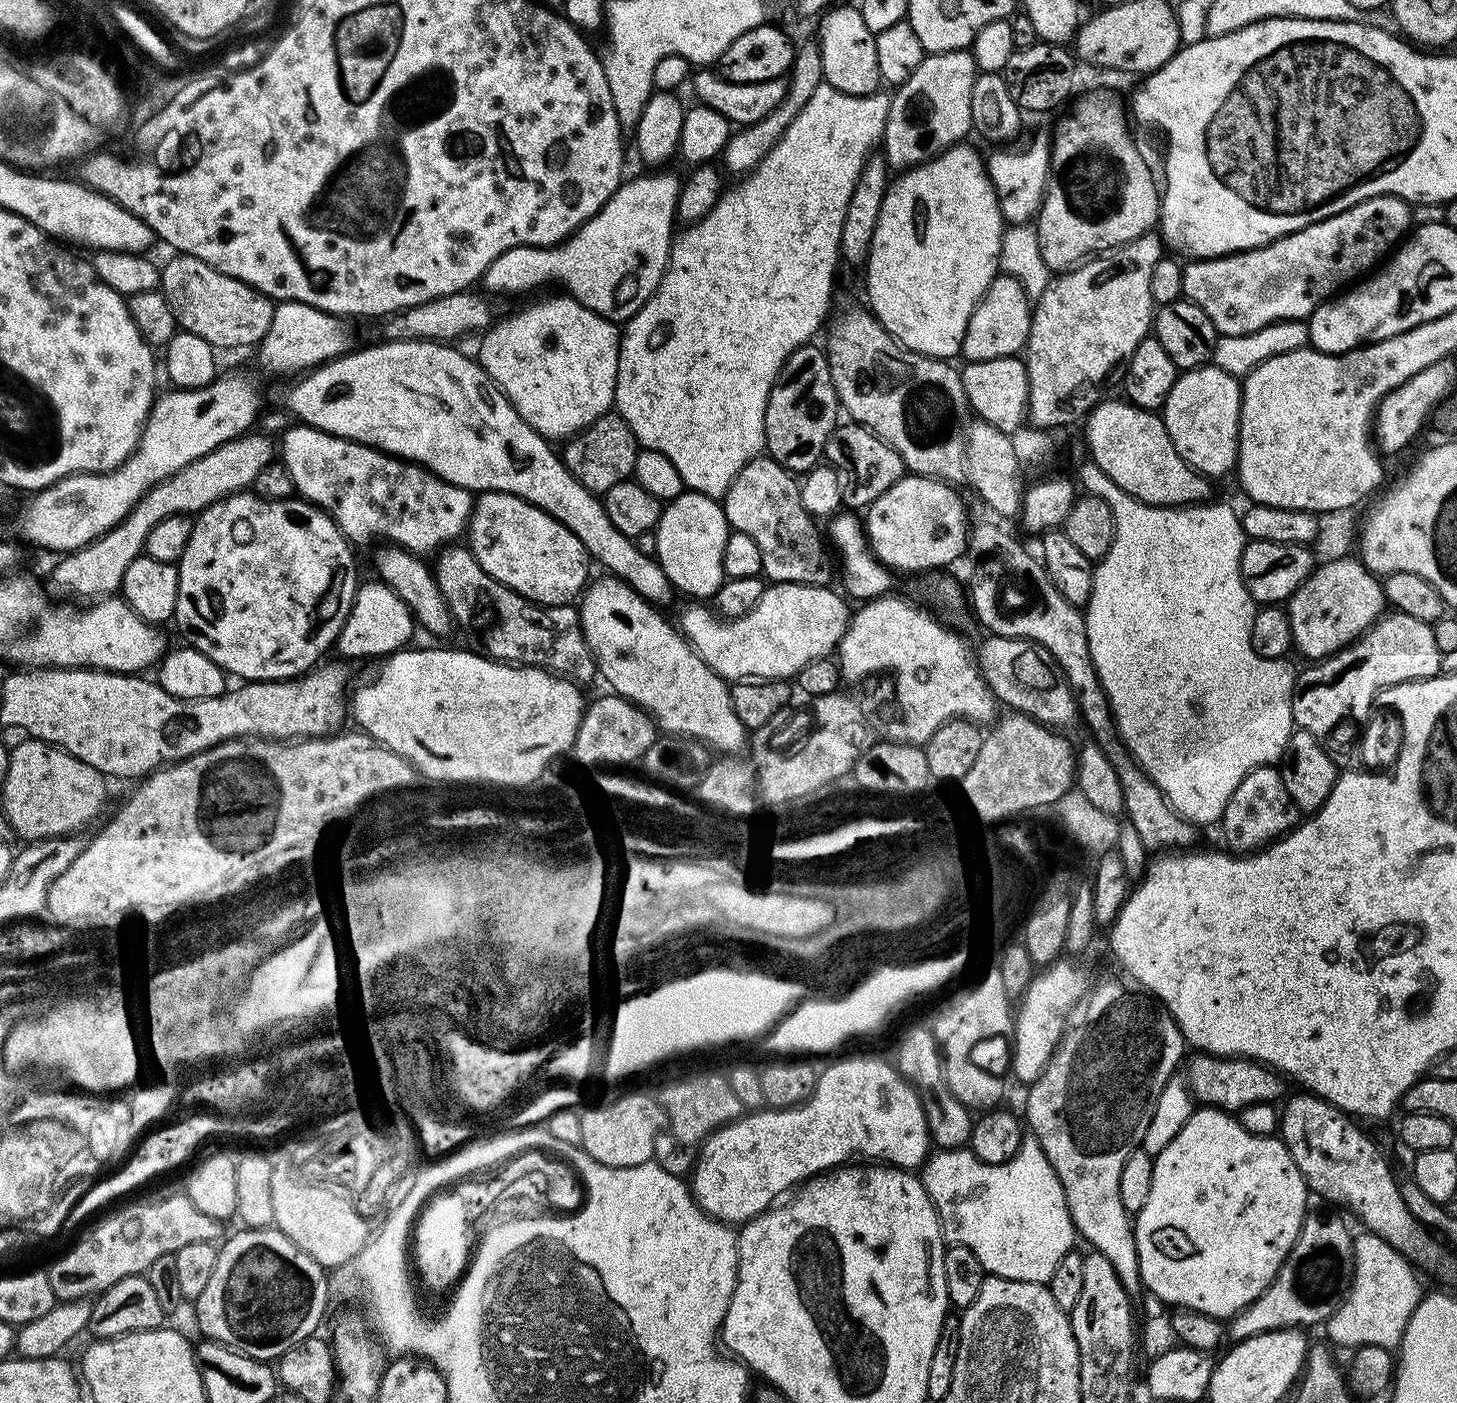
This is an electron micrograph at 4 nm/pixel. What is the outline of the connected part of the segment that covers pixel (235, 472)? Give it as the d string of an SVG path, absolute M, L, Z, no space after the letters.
M257 434L239 436L210 450L210 454L202 454L202 458L190 462L190 466L182 466L182 470L145 492L144 497L132 507L130 514L118 526L84 548L79 548L77 552L69 552L57 559L60 561L52 572L51 591L73 596L76 602L95 602L115 597L120 591L122 574L126 574L134 558L141 556L146 537L158 522L162 522L162 518L191 517L226 496L251 489L254 474L263 472L273 460L273 437Z

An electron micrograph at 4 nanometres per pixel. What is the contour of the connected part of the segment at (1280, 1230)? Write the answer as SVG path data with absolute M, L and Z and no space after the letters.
M1197 1107L1178 1138L1155 1156L1150 1199L1134 1216L1141 1285L1165 1306L1189 1308L1222 1321L1237 1316L1271 1286L1290 1254L1310 1212L1308 1196L1309 1186L1283 1139L1250 1134L1223 1108Z

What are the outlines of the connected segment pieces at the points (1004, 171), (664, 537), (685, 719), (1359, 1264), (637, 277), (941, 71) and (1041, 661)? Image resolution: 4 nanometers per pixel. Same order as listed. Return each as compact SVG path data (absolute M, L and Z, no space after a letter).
M1040 132L1037 134L1036 137L1033 138L1032 141L1029 142L1028 145L1025 146L1025 148L1016 149L1016 148L1008 148L1008 147L1012 147L1012 146L1001 147L1004 148L1001 150L1001 152L996 152L993 154L992 157L990 155L987 157L986 167L988 169L988 177L991 178L992 185L996 187L996 196L1000 200L1000 212L1003 214L1005 221L1007 221L1009 225L1027 224L1029 223L1029 221L1033 219L1033 217L1037 215L1037 213L1039 213L1040 203L1042 203L1042 201L1044 200L1044 194L1048 190L1048 177L1052 175L1052 145L1050 143L1050 136L1049 133L1046 134L1044 132Z
M686 490L676 500L667 501L664 513L654 529L656 534L655 559L662 566L666 578L677 593L685 592L688 598L712 598L716 591L724 585L726 579L722 566L722 550L726 550L726 538L730 531L724 509L711 496L703 496L701 492Z
M604 574L601 580L593 579L578 600L580 629L588 648L596 660L597 673L609 684L617 696L631 700L637 708L644 709L665 733L692 737L717 748L720 754L739 753L744 744L746 729L730 702L730 688L726 681L707 664L696 649L684 639L677 625L663 616L657 605L643 600L625 580Z
M1364 1230L1361 1233L1361 1236L1359 1233L1352 1241L1356 1255L1356 1272L1352 1276L1352 1288L1344 1304L1326 1322L1329 1336L1327 1339L1332 1342L1349 1343L1356 1348L1373 1344L1396 1350L1399 1349L1400 1339L1404 1337L1404 1331L1414 1310L1420 1305L1420 1280L1415 1276L1417 1273L1413 1265L1404 1259L1401 1252L1394 1250L1373 1232Z
M656 170L653 176L640 176L637 180L631 178L625 179L621 183L620 188L612 195L610 202L606 202L606 206L602 206L602 210L598 210L598 214L594 214L594 218L590 218L576 232L572 233L567 240L563 240L561 244L551 248L535 248L534 246L518 246L506 250L502 254L498 254L498 258L494 258L494 262L490 262L490 266L484 272L482 284L489 293L497 294L501 292L504 296L520 296L523 292L532 292L535 288L540 288L543 284L561 284L565 288L563 290L569 297L572 297L582 306L588 307L597 314L604 316L606 319L613 322L626 322L633 314L646 303L647 300L654 294L654 290L662 282L664 271L668 268L668 256L672 252L672 241L674 239L674 231L672 232L672 224L676 220L676 203L680 197L681 181L672 172L664 172L668 170Z
M971 51L933 52L925 55L918 70L914 70L914 74L910 74L910 78L899 85L890 96L890 110L882 137L882 154L888 161L889 169L917 168L919 164L934 159L937 152L945 152L952 145L961 143L967 137L964 135L973 131L971 94L974 93L977 75L976 60L972 57Z
M993 635L987 639L978 648L978 663L988 689L1001 705L1009 704L1012 707L1009 709L1047 724L1053 730L1064 730L1067 724L1077 723L1076 699L1050 650L1032 640Z

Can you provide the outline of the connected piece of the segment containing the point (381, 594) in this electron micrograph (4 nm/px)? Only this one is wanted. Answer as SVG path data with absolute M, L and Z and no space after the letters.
M373 578L359 585L354 594L354 602L350 606L350 614L338 634L334 648L340 651L349 661L360 660L363 656L380 656L387 658L399 652L412 636L414 617L406 602L398 598L394 589L379 579Z

